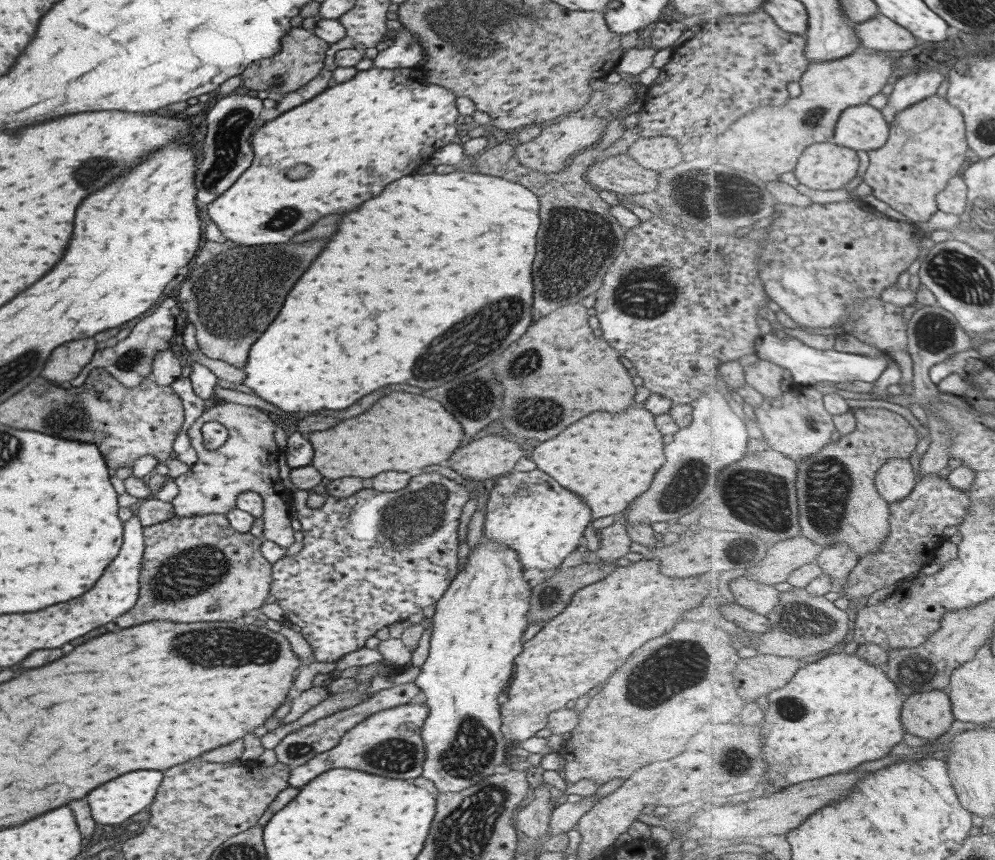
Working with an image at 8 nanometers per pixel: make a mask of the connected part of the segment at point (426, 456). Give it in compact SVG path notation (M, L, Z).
M391 392L381 396L375 406L367 408L367 412L351 420L343 420L327 430L311 432L311 466L315 466L315 470L329 480L343 476L371 478L387 470L407 472L447 460L449 454L459 446L461 436L463 430L459 422L451 418L451 414L443 410L439 402L417 394Z

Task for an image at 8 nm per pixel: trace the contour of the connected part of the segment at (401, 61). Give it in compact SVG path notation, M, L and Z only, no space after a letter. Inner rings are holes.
M401 28L393 44L373 56L372 66L382 69L411 68L419 66L423 56L426 58L416 36Z

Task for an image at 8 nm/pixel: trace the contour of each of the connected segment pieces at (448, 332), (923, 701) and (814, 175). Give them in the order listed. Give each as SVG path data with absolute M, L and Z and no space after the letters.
M453 171L451 174L423 174L423 176L403 176L387 184L379 196L363 202L357 210L345 214L337 222L337 232L329 238L329 244L319 252L311 266L299 276L297 284L287 292L285 302L277 318L267 326L267 330L255 340L249 350L242 383L255 392L255 396L267 400L287 414L295 414L295 420L309 414L311 410L343 410L361 396L377 390L385 384L409 384L417 388L435 388L449 380L471 374L473 370L495 360L511 342L515 342L531 322L531 262L535 256L535 230L539 228L538 198L517 183L477 172Z
M948 689L911 694L906 698L902 714L903 724L911 734L930 741L949 732L956 719Z
M833 141L808 146L800 156L794 174L801 184L817 190L845 188L859 172L856 150Z

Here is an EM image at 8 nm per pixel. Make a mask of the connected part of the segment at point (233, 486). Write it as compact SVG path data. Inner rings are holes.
M217 403L211 408L207 408L192 424L189 426L188 436L190 445L195 450L197 455L196 462L181 476L172 481L177 486L177 494L170 502L174 508L174 514L177 516L201 516L208 514L224 515L228 510L231 510L235 504L236 496L243 491L253 491L261 497L262 512L261 518L263 521L262 541L270 541L275 543L279 548L287 548L293 544L294 532L289 525L288 509L290 508L290 493L285 490L278 476L277 455L281 451L275 445L273 440L273 424L269 420L267 414L263 411L252 408L250 406L239 405L235 403ZM204 422L219 422L221 426L227 429L227 440L221 447L213 451L207 451L203 447L200 428Z

